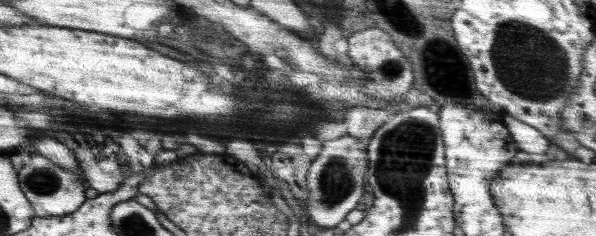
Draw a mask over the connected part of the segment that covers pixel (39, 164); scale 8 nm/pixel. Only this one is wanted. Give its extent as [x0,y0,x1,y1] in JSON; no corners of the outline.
[18,155,86,217]

